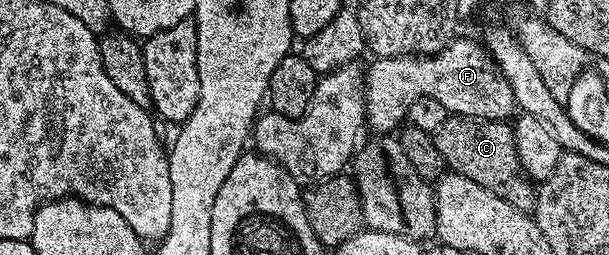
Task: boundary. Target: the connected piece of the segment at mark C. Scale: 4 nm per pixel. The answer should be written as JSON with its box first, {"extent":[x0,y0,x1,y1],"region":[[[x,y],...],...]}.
{"extent":[433,114,537,213],"region":[[[451,114],[433,133],[433,139],[450,171],[460,172],[465,178],[473,178],[477,186],[485,186],[489,194],[505,198],[505,202],[517,210],[530,213],[534,209],[537,188],[521,166],[521,158],[517,156],[515,129],[510,123],[484,122]]]}

